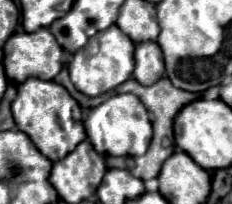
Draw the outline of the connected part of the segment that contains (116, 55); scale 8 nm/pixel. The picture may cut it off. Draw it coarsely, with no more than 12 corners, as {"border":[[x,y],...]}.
{"border":[[98,32],[68,66],[72,84],[98,96],[132,76],[134,42]]}

